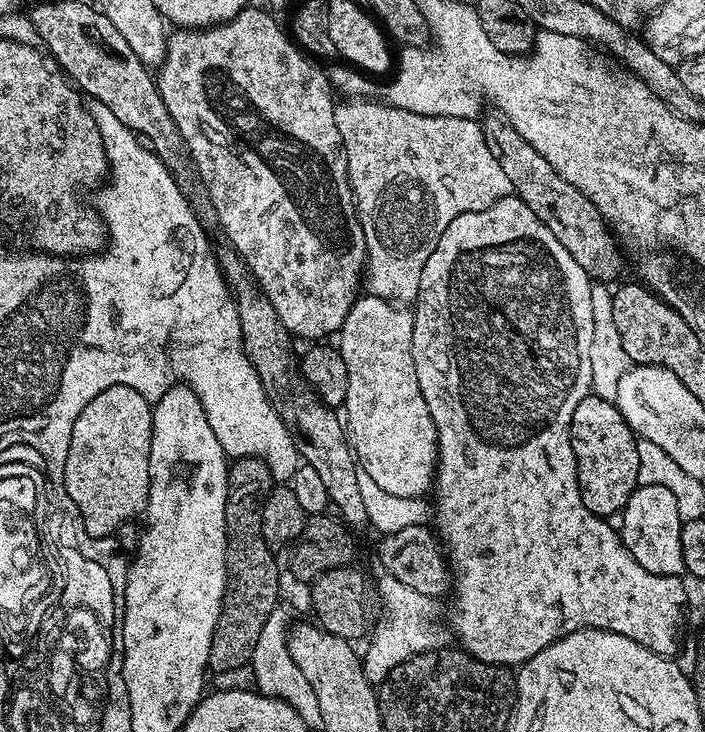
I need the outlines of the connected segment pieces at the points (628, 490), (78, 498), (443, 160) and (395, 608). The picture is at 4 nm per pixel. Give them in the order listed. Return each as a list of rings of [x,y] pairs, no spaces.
[[[589,394],[574,406],[568,427],[570,446],[576,459],[582,502],[590,514],[605,518],[623,513],[630,494],[638,487],[638,437],[624,421],[615,403]]]
[[[130,386],[102,390],[78,414],[68,453],[62,457],[66,474],[62,488],[78,520],[80,516],[85,537],[112,536],[120,524],[135,521],[147,509],[151,433],[152,404]]]
[[[348,98],[336,104],[334,122],[342,136],[344,143],[344,153],[346,154],[346,170],[348,171],[348,185],[352,188],[352,198],[356,205],[356,219],[359,220],[364,235],[364,251],[366,253],[366,288],[373,296],[380,296],[384,300],[399,302],[408,306],[413,303],[418,294],[418,282],[422,278],[422,266],[426,266],[426,258],[434,250],[438,238],[458,218],[458,214],[463,212],[477,212],[486,210],[494,206],[503,196],[512,192],[510,178],[502,171],[502,166],[498,166],[498,158],[490,154],[490,146],[484,138],[484,129],[475,119],[450,118],[449,116],[427,116],[426,114],[414,114],[410,110],[402,110],[390,106],[387,102],[380,104],[376,100],[369,98]]]
[[[384,574],[381,580],[374,584],[374,588],[380,591],[380,604],[384,607],[384,617],[380,622],[375,623],[374,631],[370,638],[376,641],[376,648],[372,649],[372,664],[364,664],[364,673],[369,682],[373,686],[378,686],[386,678],[386,674],[390,674],[390,670],[394,670],[394,666],[398,666],[402,662],[406,662],[411,656],[417,656],[420,652],[429,651],[441,643],[440,640],[444,636],[444,632],[440,629],[438,621],[432,619],[437,604],[433,597],[418,594],[418,590],[410,590],[410,586],[405,586],[403,582],[398,582],[398,578]]]

